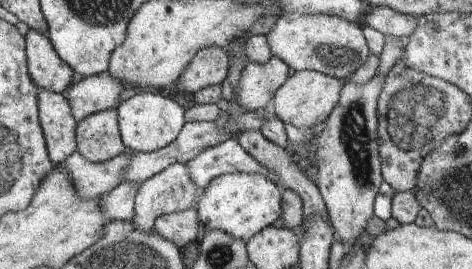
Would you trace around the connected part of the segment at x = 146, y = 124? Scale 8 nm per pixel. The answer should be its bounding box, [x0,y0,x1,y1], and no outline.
[116,92,183,153]

